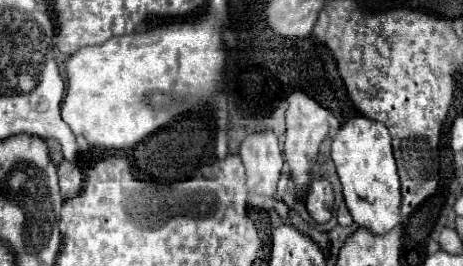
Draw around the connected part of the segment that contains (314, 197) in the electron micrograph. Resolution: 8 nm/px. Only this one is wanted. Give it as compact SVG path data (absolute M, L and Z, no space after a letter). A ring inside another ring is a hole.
M311 180L309 192L305 198L305 208L317 224L329 222L333 200L335 200L333 188L327 180Z

